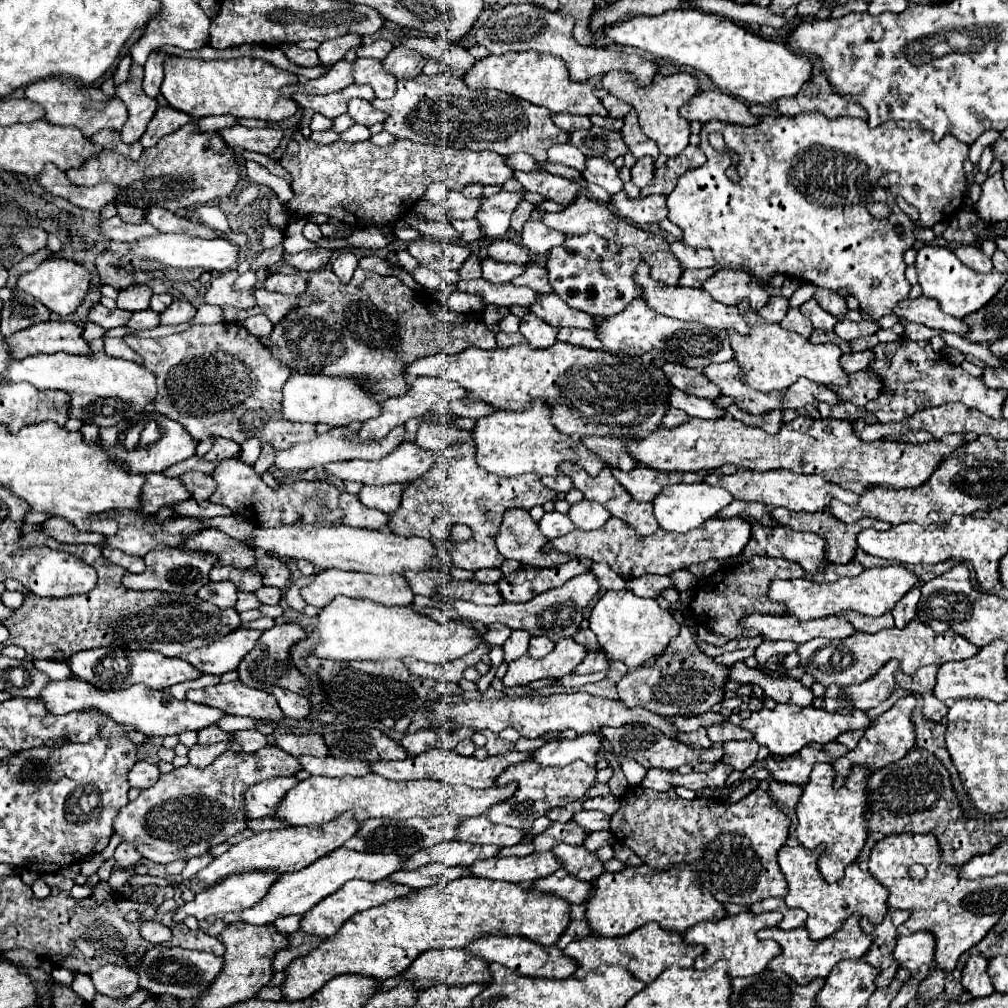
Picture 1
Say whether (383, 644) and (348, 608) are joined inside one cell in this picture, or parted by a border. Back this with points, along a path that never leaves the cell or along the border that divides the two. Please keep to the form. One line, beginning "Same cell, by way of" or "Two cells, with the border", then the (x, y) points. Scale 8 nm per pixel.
Same cell, by way of (369, 624)

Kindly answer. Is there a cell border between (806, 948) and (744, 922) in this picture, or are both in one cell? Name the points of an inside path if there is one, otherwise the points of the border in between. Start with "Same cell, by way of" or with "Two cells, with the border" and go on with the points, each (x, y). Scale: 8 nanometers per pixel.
Two cells, with the border (767, 970), (768, 963), (774, 957), (781, 954), (781, 947), (774, 940), (761, 940), (757, 934), (759, 930), (777, 926)

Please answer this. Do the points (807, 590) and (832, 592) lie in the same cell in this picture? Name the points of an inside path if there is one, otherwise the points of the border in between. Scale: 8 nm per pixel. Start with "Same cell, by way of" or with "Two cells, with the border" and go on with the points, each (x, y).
Same cell, by way of (819, 596)

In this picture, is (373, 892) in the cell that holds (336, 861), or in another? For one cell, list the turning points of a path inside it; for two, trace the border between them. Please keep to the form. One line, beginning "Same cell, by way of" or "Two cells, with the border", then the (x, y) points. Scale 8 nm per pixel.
Two cells, with the border (301, 916), (310, 912), (310, 909), (313, 909), (322, 899), (333, 895), (352, 879), (365, 879), (371, 882), (387, 880)

